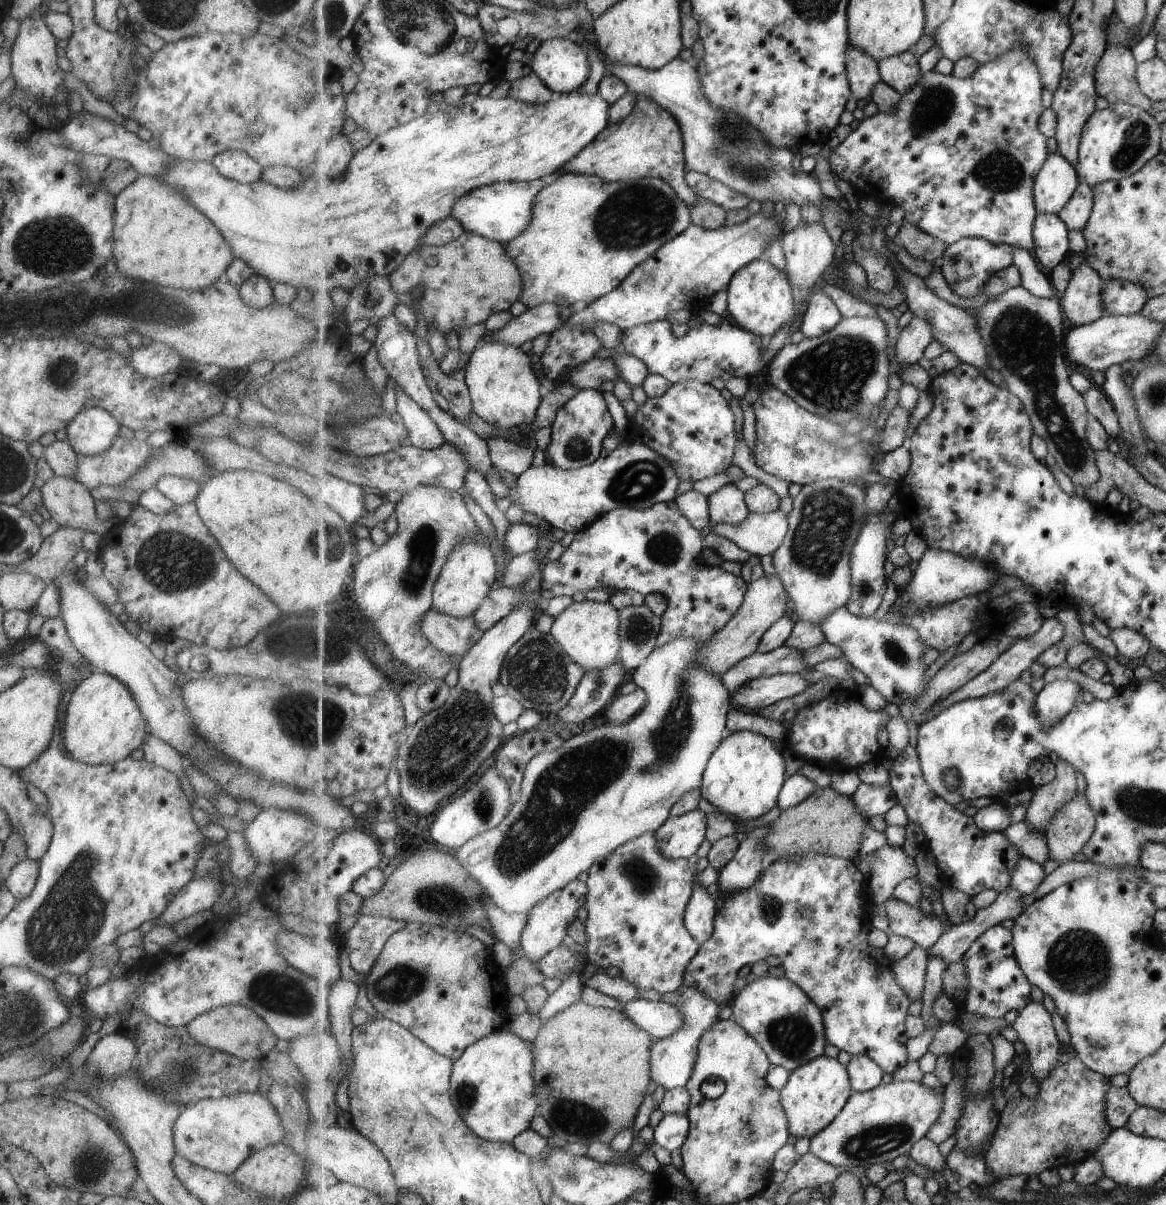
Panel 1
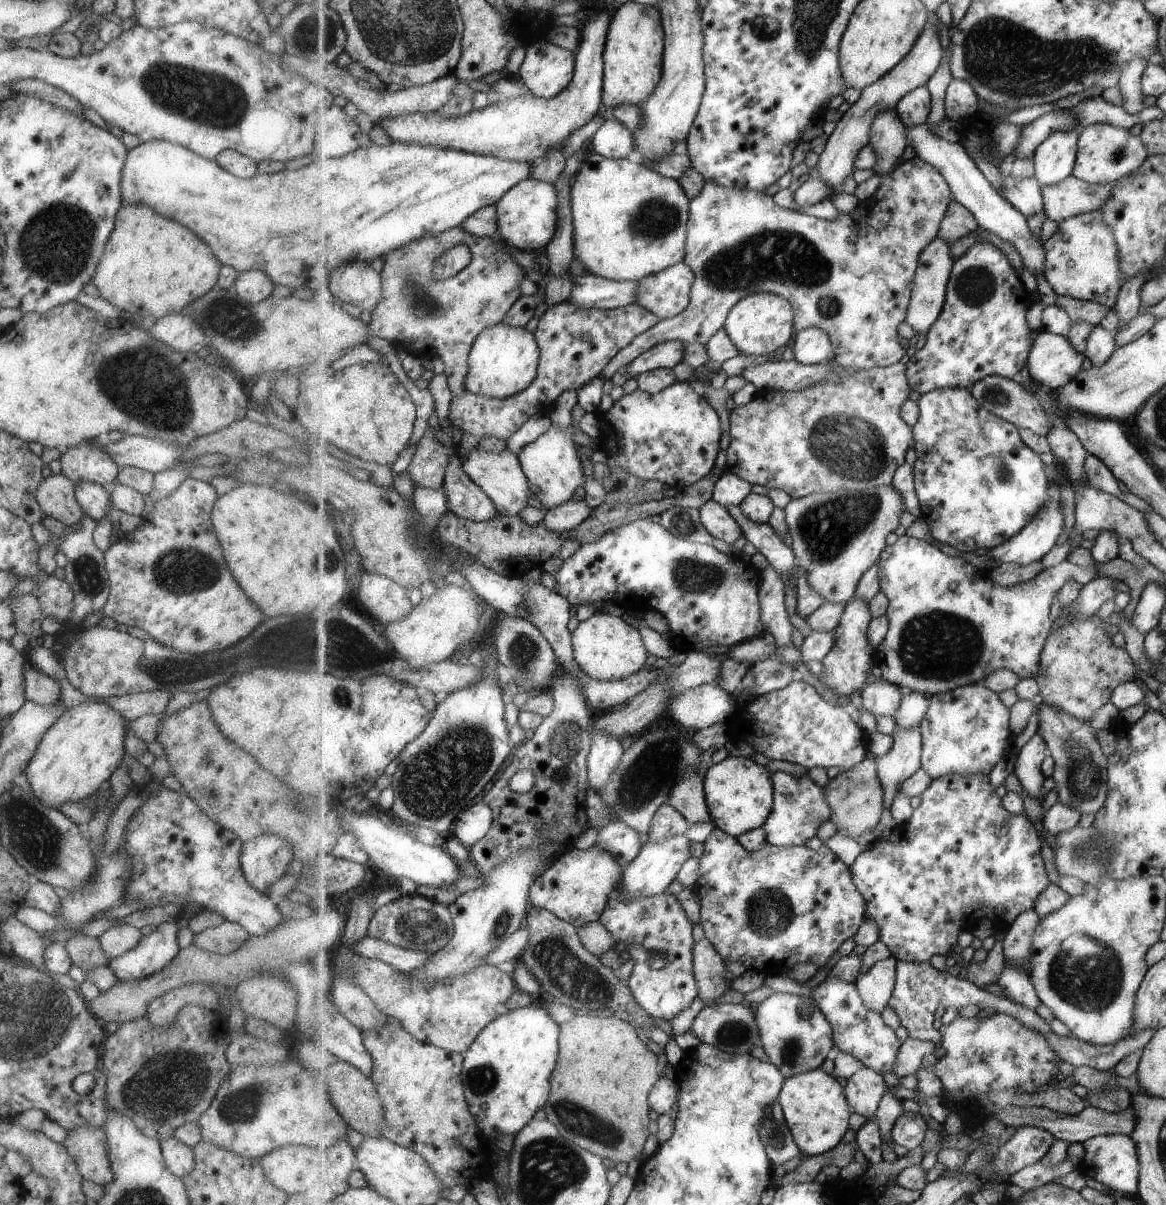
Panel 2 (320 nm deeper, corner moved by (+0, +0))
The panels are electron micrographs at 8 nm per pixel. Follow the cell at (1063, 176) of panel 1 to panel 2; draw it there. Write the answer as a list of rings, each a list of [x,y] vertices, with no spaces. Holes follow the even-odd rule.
[[[1075,130],[1053,132],[1035,150],[1036,178],[1042,186],[1055,186],[1073,176],[1080,143]]]

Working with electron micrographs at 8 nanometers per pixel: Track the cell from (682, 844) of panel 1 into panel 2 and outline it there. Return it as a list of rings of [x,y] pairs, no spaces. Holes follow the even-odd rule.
[[[685,835],[656,841],[648,840],[640,855],[623,870],[624,890],[635,897],[648,897],[667,891],[669,884],[673,884],[677,880],[683,863],[691,856],[689,841],[689,837]]]

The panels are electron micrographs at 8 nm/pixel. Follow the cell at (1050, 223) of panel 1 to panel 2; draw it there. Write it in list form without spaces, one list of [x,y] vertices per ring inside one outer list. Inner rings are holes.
[[[1011,175],[1003,179],[1003,196],[1010,204],[1023,212],[1027,218],[1035,214],[1046,215],[1043,188],[1036,177],[1027,178],[1021,182]]]

